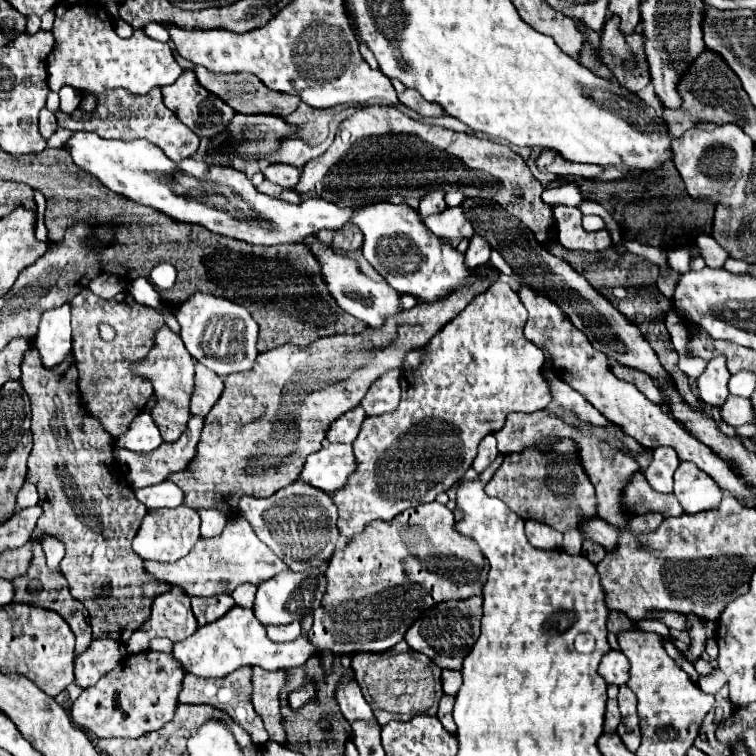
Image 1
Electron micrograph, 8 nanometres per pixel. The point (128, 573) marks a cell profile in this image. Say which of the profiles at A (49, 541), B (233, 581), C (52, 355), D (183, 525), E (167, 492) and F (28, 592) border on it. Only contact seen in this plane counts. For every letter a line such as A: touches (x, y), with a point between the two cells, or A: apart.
A: touches (63, 543)
B: touches (154, 577)
C: touches (56, 365)
D: touches (134, 537)
E: touches (139, 500)
F: touches (78, 600)

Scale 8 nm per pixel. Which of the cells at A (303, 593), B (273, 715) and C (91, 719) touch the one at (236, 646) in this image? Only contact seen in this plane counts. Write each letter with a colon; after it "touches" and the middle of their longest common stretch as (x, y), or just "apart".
A: touches (258, 619)
B: touches (266, 669)
C: touches (179, 662)

